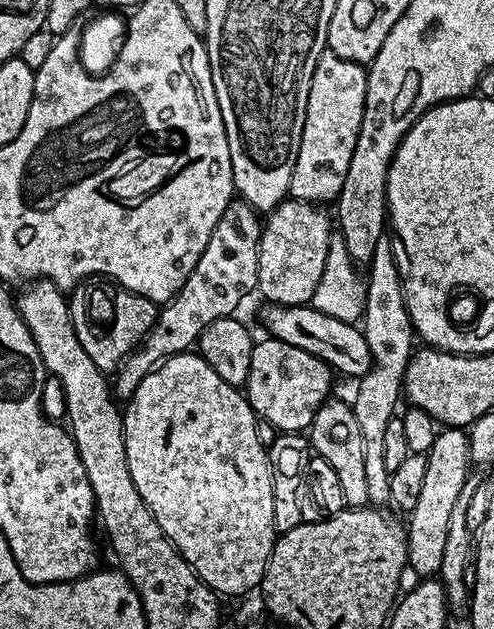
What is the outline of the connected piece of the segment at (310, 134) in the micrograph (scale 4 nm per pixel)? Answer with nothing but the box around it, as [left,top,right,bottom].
[289,50,367,202]

